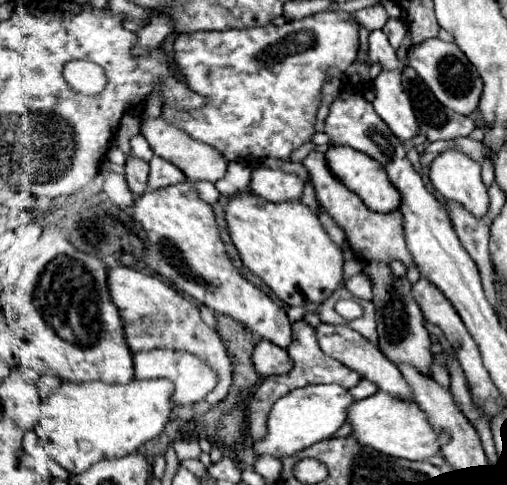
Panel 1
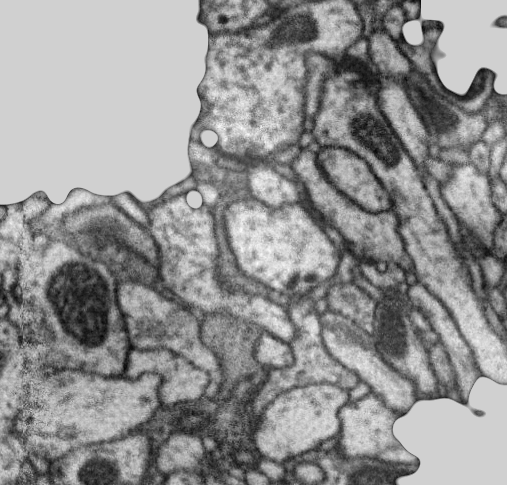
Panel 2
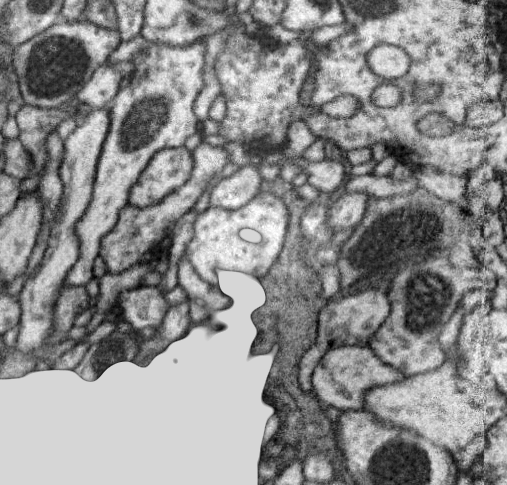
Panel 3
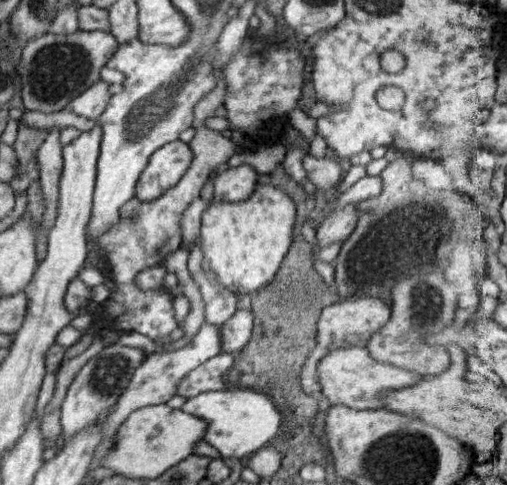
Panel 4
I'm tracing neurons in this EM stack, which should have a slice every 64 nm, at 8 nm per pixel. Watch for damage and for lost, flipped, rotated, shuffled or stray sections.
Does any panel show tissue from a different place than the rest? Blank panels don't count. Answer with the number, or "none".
none

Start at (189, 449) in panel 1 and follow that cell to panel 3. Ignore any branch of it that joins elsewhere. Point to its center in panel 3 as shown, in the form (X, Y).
(318, 467)

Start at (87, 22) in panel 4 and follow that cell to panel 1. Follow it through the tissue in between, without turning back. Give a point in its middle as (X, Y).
(394, 32)

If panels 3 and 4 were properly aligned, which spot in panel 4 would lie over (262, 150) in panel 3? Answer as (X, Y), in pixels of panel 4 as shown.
(264, 146)

